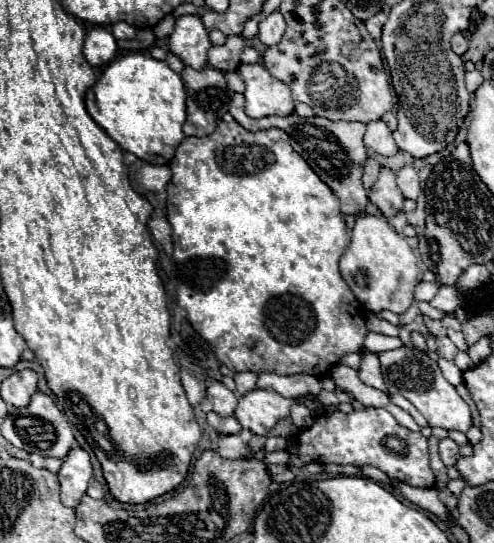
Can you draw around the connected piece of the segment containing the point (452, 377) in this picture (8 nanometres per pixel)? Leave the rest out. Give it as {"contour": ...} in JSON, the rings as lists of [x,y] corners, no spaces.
{"contour":[[[439,358],[437,364],[439,364],[439,368],[441,368],[441,372],[443,372],[443,376],[445,376],[445,380],[447,380],[449,384],[453,384],[453,386],[461,384],[461,370],[459,370],[451,360]]]}

